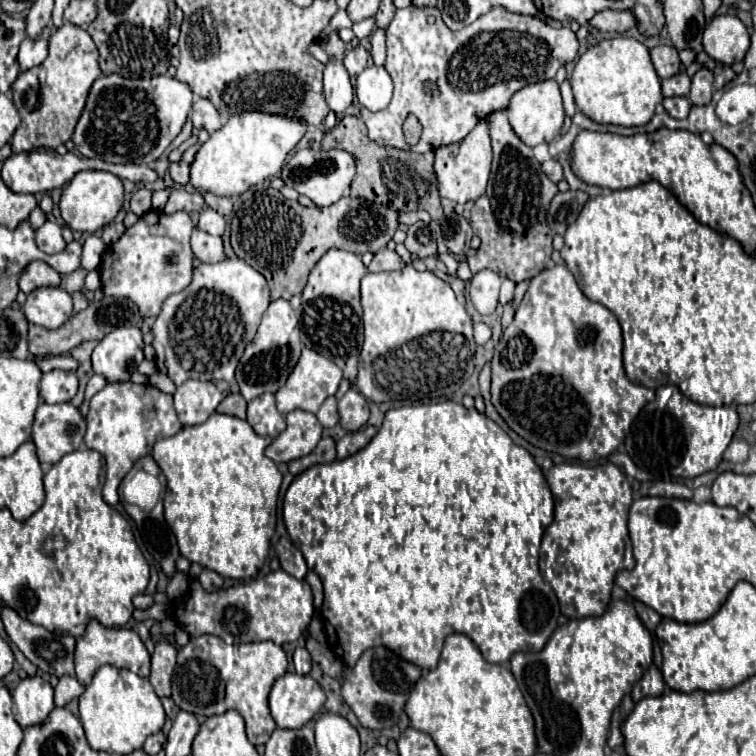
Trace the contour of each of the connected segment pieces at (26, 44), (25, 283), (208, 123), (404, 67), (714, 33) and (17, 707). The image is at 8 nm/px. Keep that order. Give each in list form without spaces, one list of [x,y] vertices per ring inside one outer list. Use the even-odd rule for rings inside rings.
[[[44,27],[44,31],[40,33],[40,39],[24,39],[22,41],[20,53],[18,53],[18,63],[20,63],[22,71],[40,65],[48,57],[50,35],[52,35],[52,27]]]
[[[32,261],[18,279],[18,285],[24,293],[30,293],[44,285],[58,285],[58,283],[60,283],[60,275],[44,261]]]
[[[198,99],[192,107],[192,123],[196,129],[206,129],[208,133],[214,133],[222,127],[220,113],[208,99]]]
[[[410,5],[406,9],[398,9],[392,23],[386,29],[384,69],[390,73],[394,81],[394,97],[390,105],[378,113],[370,113],[368,109],[362,107],[360,119],[366,123],[368,137],[374,143],[390,145],[396,149],[408,149],[416,153],[428,153],[442,145],[458,143],[460,139],[464,139],[478,121],[488,117],[492,111],[506,109],[510,97],[518,89],[530,83],[538,83],[538,69],[540,69],[540,81],[552,79],[562,65],[570,63],[576,57],[576,53],[578,53],[578,41],[568,27],[554,29],[538,17],[516,15],[504,7],[494,7],[492,11],[476,19],[472,25],[460,31],[450,31],[442,23],[440,11],[436,7]],[[430,15],[434,17],[434,23],[428,23]],[[426,83],[434,83],[438,89],[424,89]],[[408,115],[416,115],[422,125],[422,137],[414,147],[404,141],[404,133],[402,133],[402,125]]]
[[[716,15],[710,25],[704,31],[704,51],[724,63],[732,65],[736,61],[742,61],[746,51],[750,49],[750,35],[744,27],[744,23],[736,15]]]
[[[40,675],[22,679],[12,693],[12,713],[22,729],[42,723],[52,709],[54,691]]]

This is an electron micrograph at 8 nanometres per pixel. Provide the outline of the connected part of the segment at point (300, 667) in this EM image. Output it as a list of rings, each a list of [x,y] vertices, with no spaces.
[[[298,647],[294,651],[294,667],[298,675],[310,675],[312,661],[310,661],[310,653],[306,651],[306,647]]]

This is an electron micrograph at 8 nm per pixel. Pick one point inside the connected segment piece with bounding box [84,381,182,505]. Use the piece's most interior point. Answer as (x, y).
(125, 420)

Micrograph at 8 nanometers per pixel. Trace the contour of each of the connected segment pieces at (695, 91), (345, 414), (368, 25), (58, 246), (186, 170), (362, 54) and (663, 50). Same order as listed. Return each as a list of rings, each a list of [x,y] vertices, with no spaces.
[[[702,65],[698,69],[698,73],[692,77],[692,89],[690,89],[690,95],[688,95],[692,105],[708,105],[710,103],[712,93],[714,93],[712,79],[714,79],[712,71],[706,65]]]
[[[348,389],[348,393],[338,401],[338,413],[340,425],[350,433],[362,429],[370,417],[368,403],[356,389]]]
[[[370,17],[370,19],[366,19],[366,21],[360,21],[360,23],[354,23],[352,25],[352,31],[354,31],[354,35],[362,41],[362,39],[366,39],[370,33],[372,33],[372,29],[374,29],[374,17]]]
[[[46,221],[42,227],[36,229],[36,245],[44,253],[60,253],[66,247],[62,227],[54,221]]]
[[[172,163],[170,175],[172,175],[172,181],[178,183],[178,185],[190,183],[190,167],[186,163]]]
[[[356,45],[354,49],[347,51],[343,63],[349,75],[360,74],[367,67],[369,57],[369,51],[364,49],[362,45]]]
[[[656,45],[654,49],[650,49],[650,57],[652,57],[654,69],[660,75],[660,79],[672,77],[680,71],[678,51],[672,45]]]

